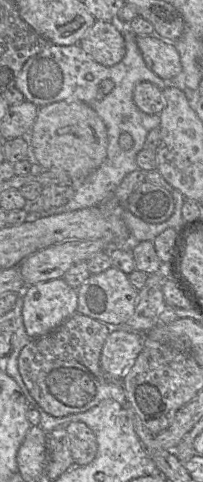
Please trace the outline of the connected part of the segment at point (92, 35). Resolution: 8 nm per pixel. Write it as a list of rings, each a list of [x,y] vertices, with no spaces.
[[[117,16],[115,20],[111,21],[96,20],[78,44],[90,57],[104,66],[116,65],[126,54],[125,39],[121,26],[117,24]]]

